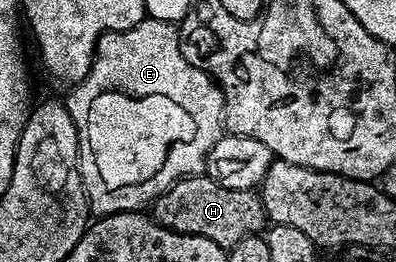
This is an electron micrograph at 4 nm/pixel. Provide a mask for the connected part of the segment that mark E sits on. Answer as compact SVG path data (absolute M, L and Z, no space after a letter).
M148 17L138 22L132 29L123 29L121 33L102 34L96 45L96 60L92 63L92 70L86 75L86 79L75 86L71 92L72 94L66 97L66 104L80 136L80 178L84 184L84 194L88 196L91 212L96 215L126 213L151 206L152 202L157 197L161 197L174 182L181 181L183 177L203 174L208 152L222 136L224 129L224 94L221 93L220 86L207 73L194 67L182 55L180 34L177 26L171 21L159 21Z

